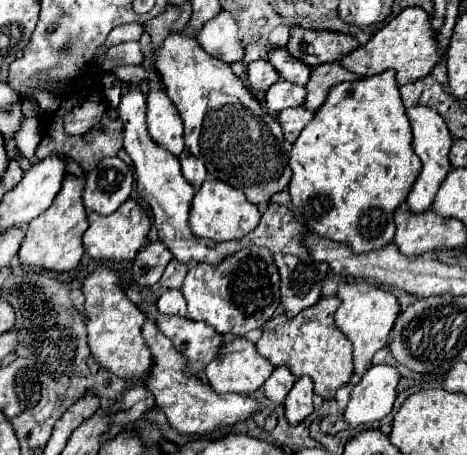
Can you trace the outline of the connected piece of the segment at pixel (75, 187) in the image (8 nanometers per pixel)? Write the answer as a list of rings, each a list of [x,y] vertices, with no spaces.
[[[66,173],[64,181],[62,181],[62,189],[58,191],[54,203],[42,215],[38,215],[38,219],[34,219],[34,223],[26,225],[24,241],[18,251],[18,257],[22,263],[32,265],[32,267],[50,269],[56,273],[72,271],[78,267],[80,257],[84,253],[82,235],[88,229],[88,217],[86,217],[86,209],[84,209],[84,201],[82,201],[84,183],[86,183],[84,177]]]

